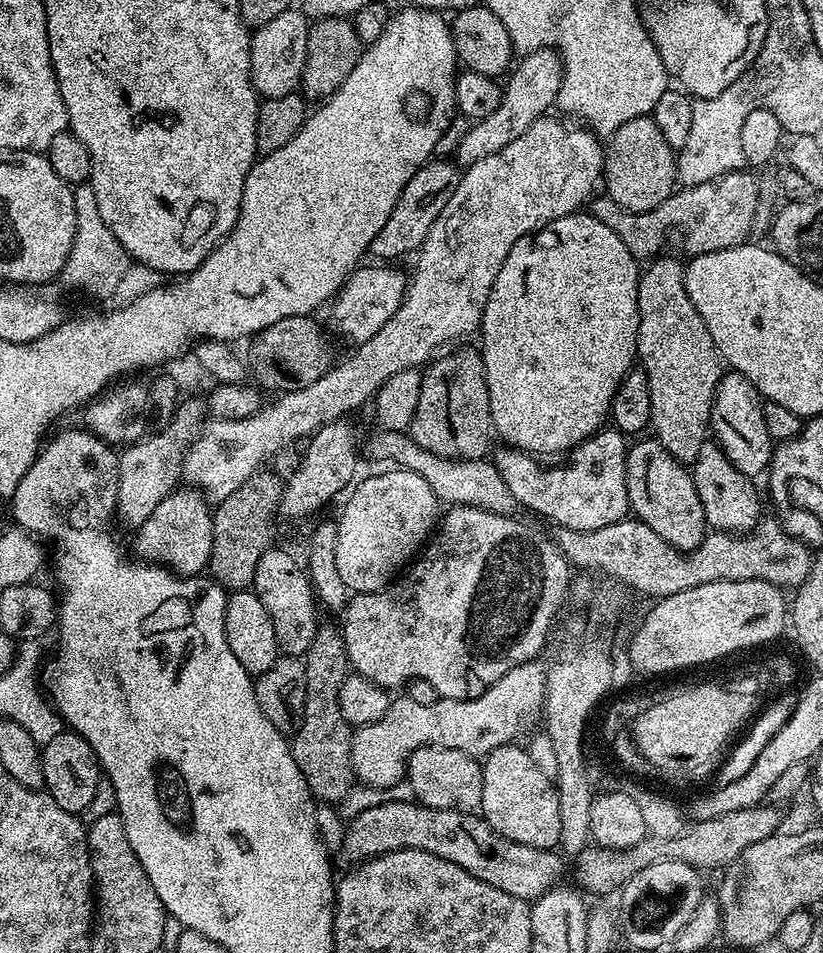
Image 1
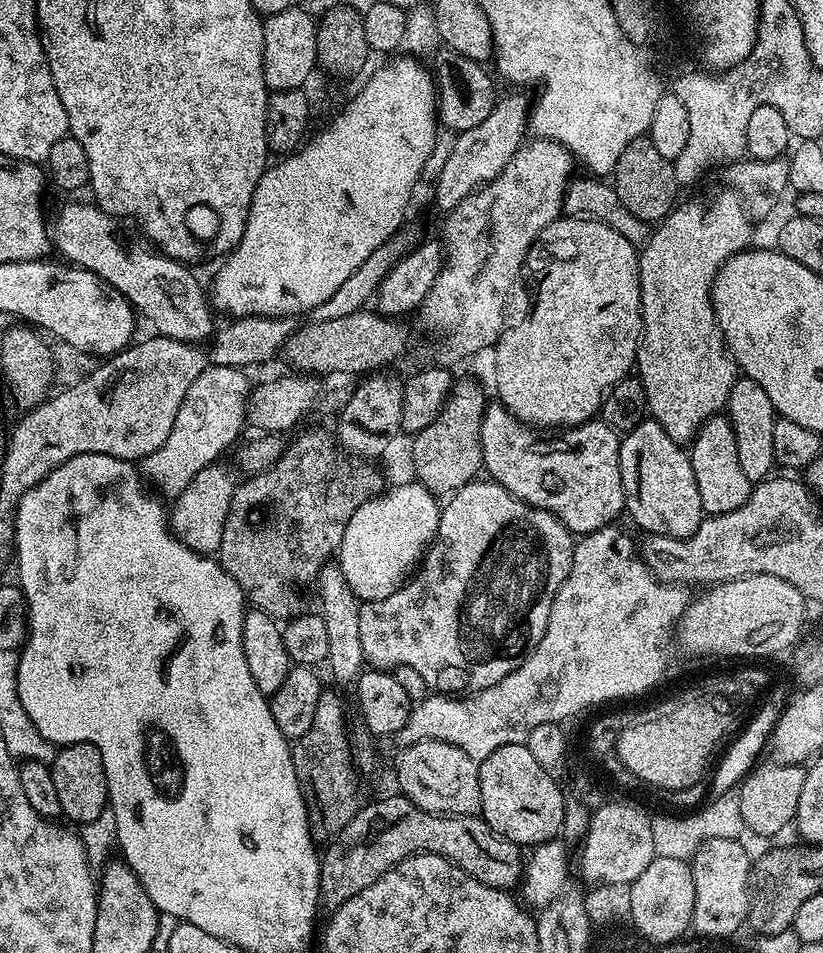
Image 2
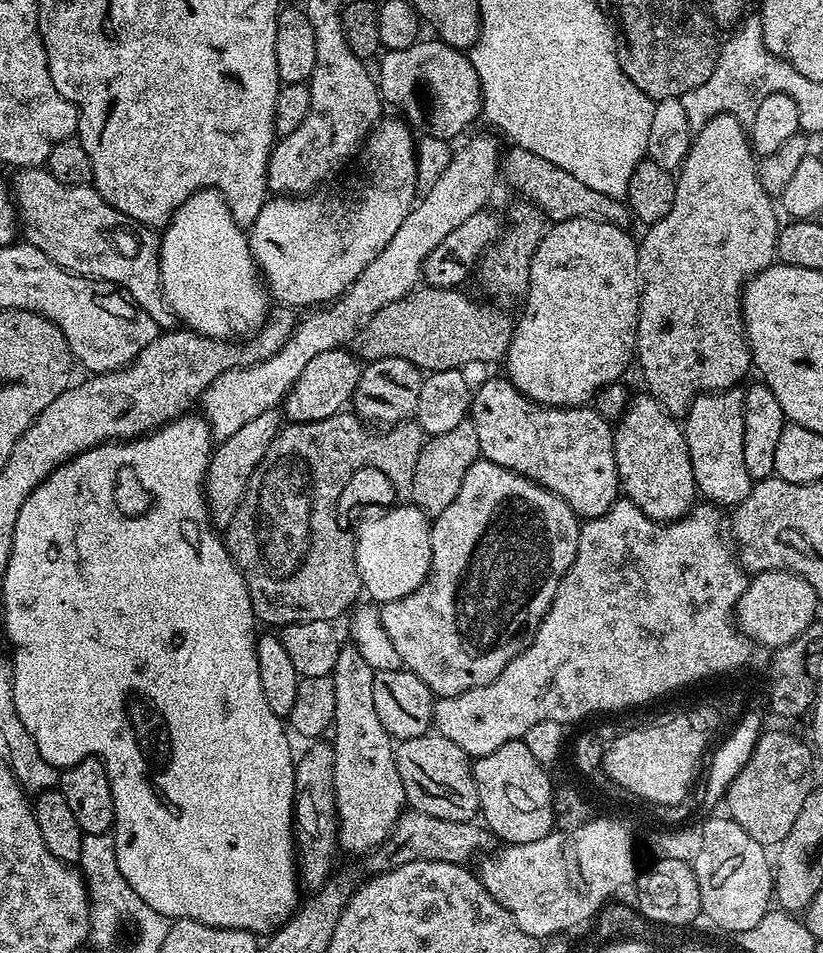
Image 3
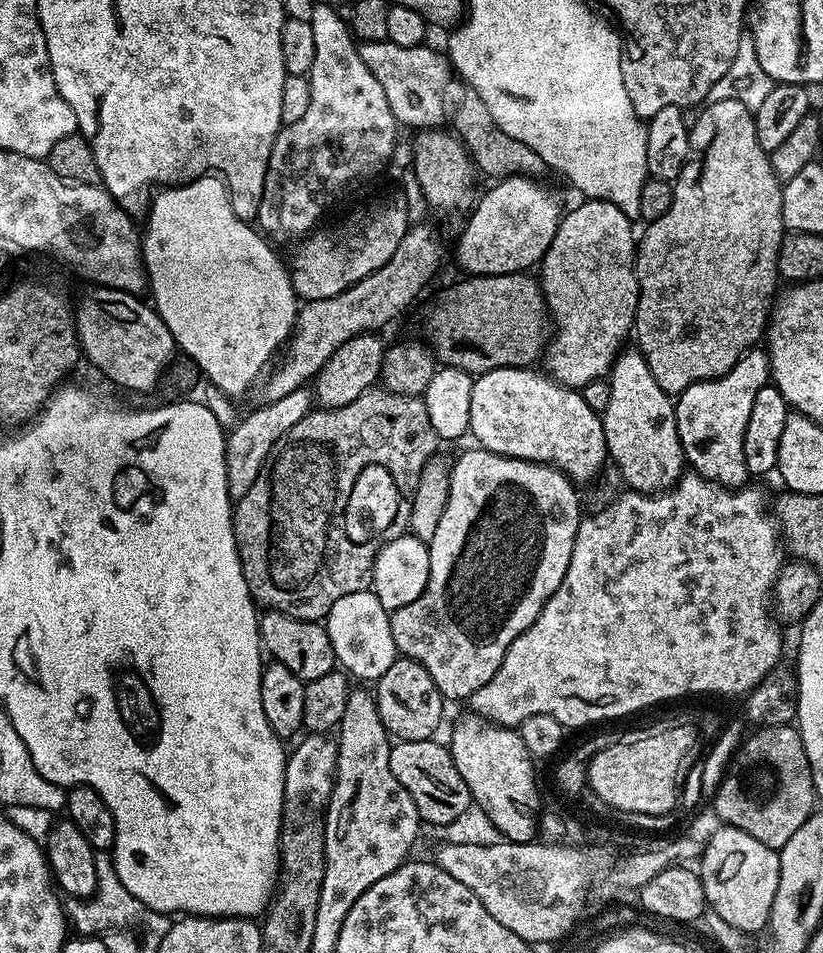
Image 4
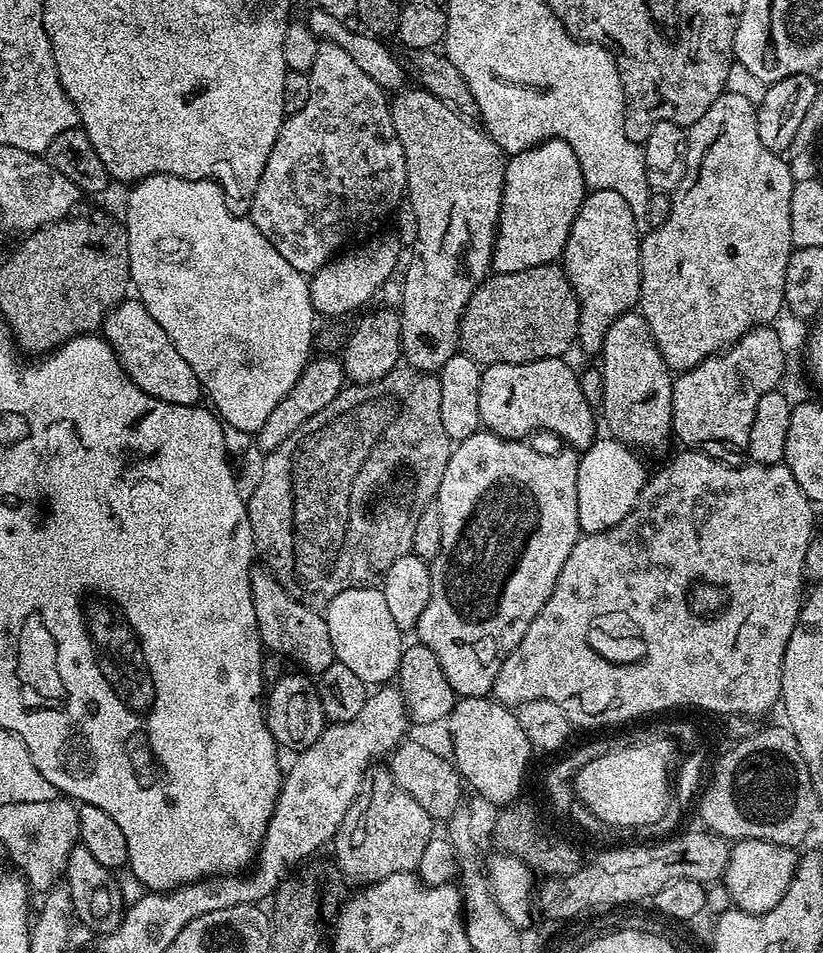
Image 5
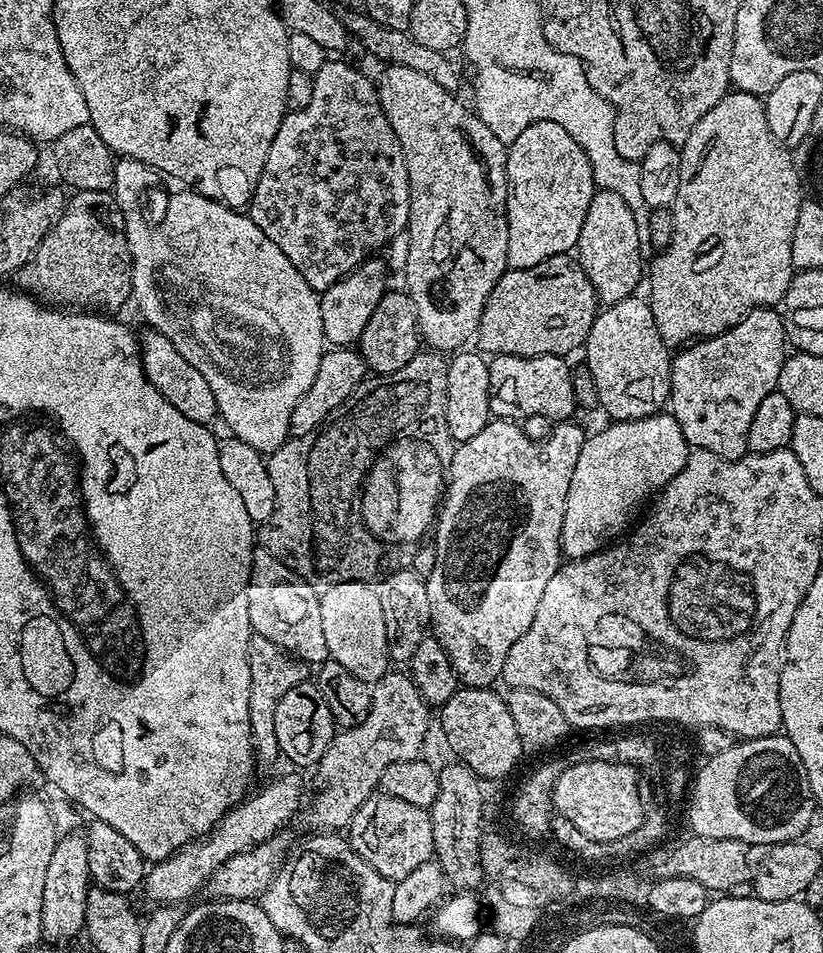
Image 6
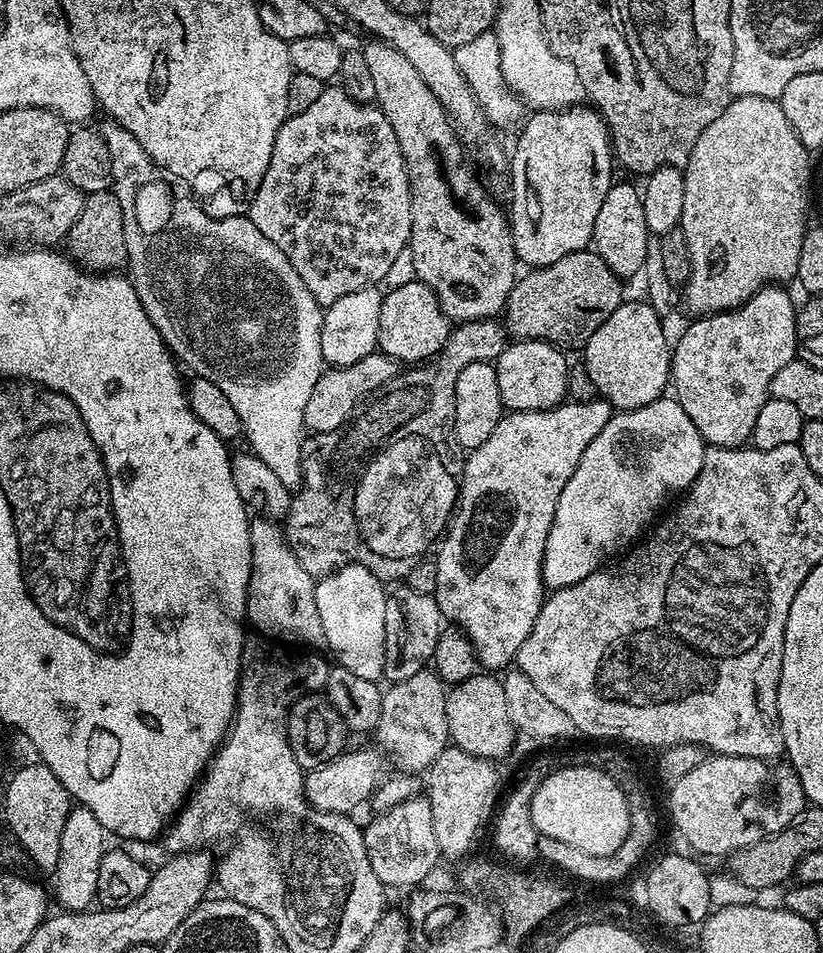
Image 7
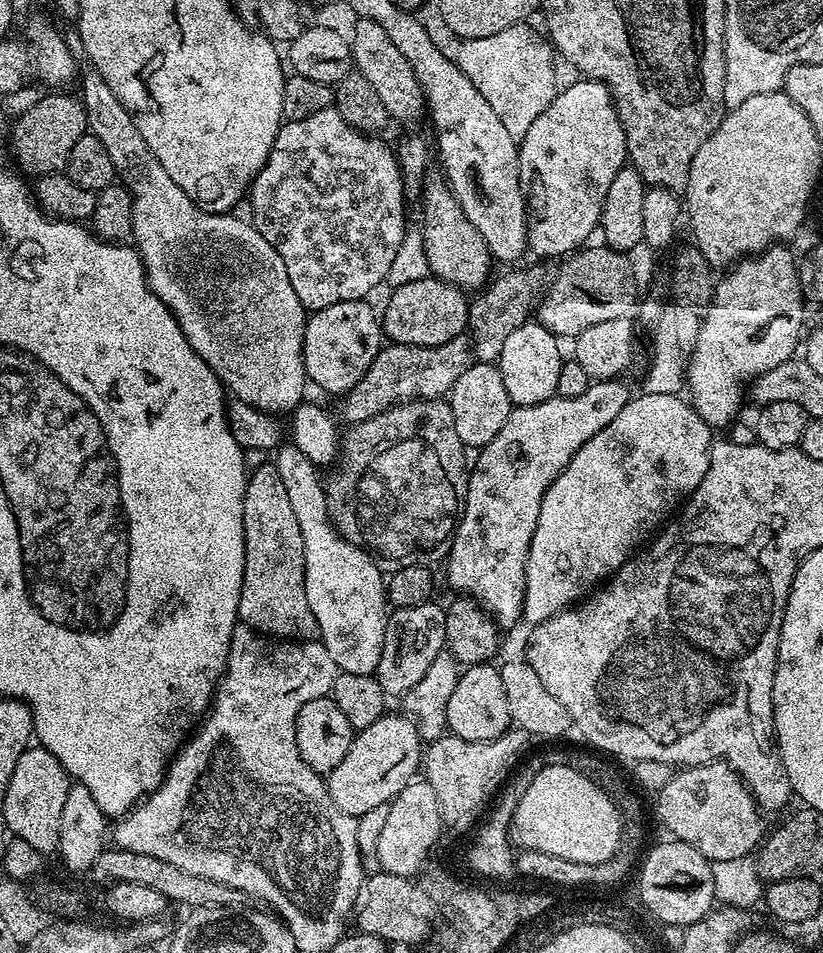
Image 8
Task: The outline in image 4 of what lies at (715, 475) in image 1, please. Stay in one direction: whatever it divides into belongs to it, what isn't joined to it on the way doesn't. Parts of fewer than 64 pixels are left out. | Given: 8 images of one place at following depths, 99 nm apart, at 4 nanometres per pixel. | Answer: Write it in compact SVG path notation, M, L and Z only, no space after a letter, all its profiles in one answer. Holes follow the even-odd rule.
M763 347L749 350L726 374L713 380L694 382L675 397L678 438L682 442L687 467L695 475L718 482L727 488L742 488L749 483L744 439L750 406L758 390L769 387L772 359Z

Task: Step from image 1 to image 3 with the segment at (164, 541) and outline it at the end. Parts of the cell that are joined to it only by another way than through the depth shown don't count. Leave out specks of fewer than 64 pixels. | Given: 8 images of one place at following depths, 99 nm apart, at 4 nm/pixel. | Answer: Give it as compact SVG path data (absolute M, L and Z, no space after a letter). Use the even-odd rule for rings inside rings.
M271 408L266 410L266 414L258 414L258 418L246 422L246 426L242 426L242 430L236 431L235 434L230 434L230 438L215 445L208 464L208 476L204 480L204 495L208 501L209 521L217 529L227 529L234 518L234 510L238 510L250 478L255 474L256 467L262 462L266 450L274 442L281 427L281 413L276 408Z

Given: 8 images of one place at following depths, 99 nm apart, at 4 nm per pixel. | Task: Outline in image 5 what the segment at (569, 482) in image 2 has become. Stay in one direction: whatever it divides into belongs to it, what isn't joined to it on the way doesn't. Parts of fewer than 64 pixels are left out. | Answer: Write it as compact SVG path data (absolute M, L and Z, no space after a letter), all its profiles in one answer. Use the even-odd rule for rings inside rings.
M557 358L554 360L539 360L538 362L526 362L525 364L489 364L480 373L480 385L478 386L478 414L480 415L480 423L487 431L492 432L495 436L501 436L503 440L523 441L524 436L528 436L531 432L536 432L541 428L544 432L553 432L560 440L565 440L567 447L572 450L583 450L589 448L597 439L596 420L598 424L598 416L594 413L593 405L586 402L586 398L582 398L582 386L580 385L580 377L577 369L572 369L567 364L567 359Z

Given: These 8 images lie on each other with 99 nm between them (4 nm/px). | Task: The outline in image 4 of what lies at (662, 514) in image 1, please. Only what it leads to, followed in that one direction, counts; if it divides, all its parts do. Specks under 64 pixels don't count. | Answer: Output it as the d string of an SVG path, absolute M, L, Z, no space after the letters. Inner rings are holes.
M639 350L621 351L616 361L612 363L612 370L607 377L610 386L610 402L602 413L604 421L604 433L606 434L606 446L611 463L616 463L622 479L628 483L627 487L634 492L651 494L671 487L685 475L686 461L682 442L678 438L678 422L676 421L676 405L673 397L658 382L654 380L654 374L650 372L650 366L646 358Z

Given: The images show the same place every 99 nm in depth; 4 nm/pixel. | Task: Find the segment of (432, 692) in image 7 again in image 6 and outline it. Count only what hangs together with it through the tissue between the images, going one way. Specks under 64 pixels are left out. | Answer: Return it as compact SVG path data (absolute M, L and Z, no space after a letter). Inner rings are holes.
M389 670L379 681L372 684L372 705L370 714L366 714L366 722L337 731L326 754L322 754L320 763L315 765L314 773L320 779L320 793L312 804L312 820L317 824L317 829L347 829L358 806L362 806L362 802L366 802L366 798L370 798L380 788L380 779L386 766L394 762L417 759L423 753L420 751L423 750L424 739L428 736L428 712L429 704L422 698L418 686L407 671Z

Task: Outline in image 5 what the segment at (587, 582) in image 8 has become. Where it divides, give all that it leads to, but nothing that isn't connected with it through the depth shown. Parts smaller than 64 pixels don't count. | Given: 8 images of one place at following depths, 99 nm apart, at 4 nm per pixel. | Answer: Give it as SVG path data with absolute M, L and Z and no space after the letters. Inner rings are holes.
M611 438L597 439L589 448L583 449L579 457L580 465L578 466L578 522L580 523L581 533L601 532L607 528L613 528L631 508L636 507L636 500L640 496L642 486L647 482L650 475L649 469L644 469L644 464L639 460L633 449L620 440Z

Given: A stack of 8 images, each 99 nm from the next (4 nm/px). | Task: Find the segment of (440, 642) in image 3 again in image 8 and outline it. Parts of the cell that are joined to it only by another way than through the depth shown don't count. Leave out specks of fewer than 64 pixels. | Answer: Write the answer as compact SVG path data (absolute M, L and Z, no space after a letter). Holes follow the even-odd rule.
M623 379L614 380L598 380L589 383L586 394L582 394L578 398L562 398L556 396L551 400L542 402L541 404L531 404L525 408L516 406L506 418L506 422L502 422L502 430L498 430L498 434L494 434L494 438L489 444L479 449L480 456L471 465L469 478L468 496L462 501L462 511L458 516L458 523L454 529L454 535L451 537L450 545L452 549L448 552L448 584L453 588L453 593L463 594L469 598L475 598L481 608L492 615L493 620L501 629L507 630L517 623L521 623L524 615L524 587L526 586L526 562L528 561L528 551L530 550L530 542L534 538L534 530L538 526L538 514L542 506L542 498L546 494L546 490L550 490L550 486L558 478L558 474L562 474L562 470L566 470L568 463L574 458L574 454L578 454L578 450L582 450L582 446L586 442L590 442L590 438L594 438L594 434L598 434L598 430L602 430L606 426L610 426L610 422L614 422L614 418L618 418L618 413L622 410L622 406L626 406L630 399L630 391L624 385Z

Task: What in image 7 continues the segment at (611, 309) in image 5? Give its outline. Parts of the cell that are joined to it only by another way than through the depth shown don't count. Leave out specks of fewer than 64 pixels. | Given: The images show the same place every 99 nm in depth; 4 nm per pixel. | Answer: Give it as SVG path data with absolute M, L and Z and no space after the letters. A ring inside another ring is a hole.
M613 183L612 189L606 194L606 202L598 210L598 218L594 218L591 247L614 270L614 274L627 278L641 271L646 258L650 233L646 226L644 198L639 187L632 184Z

